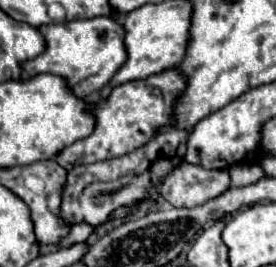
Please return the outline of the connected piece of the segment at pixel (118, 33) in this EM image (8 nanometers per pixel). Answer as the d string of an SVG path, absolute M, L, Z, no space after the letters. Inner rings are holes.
M111 17L75 19L69 23L51 23L39 29L47 39L47 49L39 57L23 63L25 73L31 77L39 73L61 75L69 81L69 87L77 97L89 97L101 91L127 61L125 29Z

